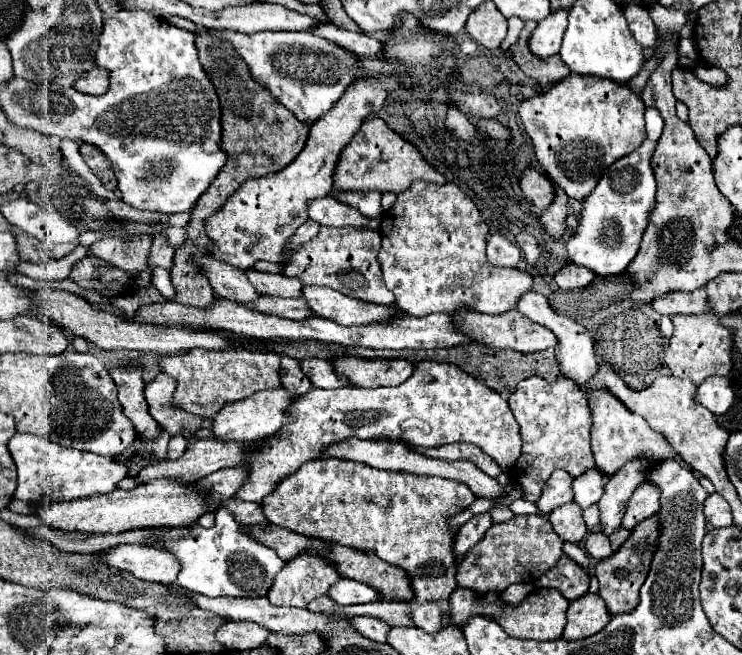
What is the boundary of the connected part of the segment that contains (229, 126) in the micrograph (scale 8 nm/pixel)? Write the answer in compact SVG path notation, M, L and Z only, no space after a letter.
M206 30L198 32L196 46L200 50L200 62L206 68L206 72L210 74L210 80L214 82L218 98L220 98L222 128L224 128L222 144L230 156L230 160L224 166L224 170L220 170L216 180L210 184L206 194L202 194L202 198L196 202L196 206L192 210L192 220L188 222L186 230L188 230L188 244L198 242L198 246L206 246L208 250L212 250L212 244L204 232L204 220L208 216L212 216L220 206L224 206L224 202L246 180L260 178L270 172L276 172L278 168L288 166L302 152L302 148L308 140L310 128L306 124L298 122L290 110L288 110L288 118L282 116L286 110L278 110L278 108L284 108L284 106L280 106L258 82L254 82L250 78L248 66L234 52L234 48L230 48L226 42L210 36L208 32L204 34L204 32Z

